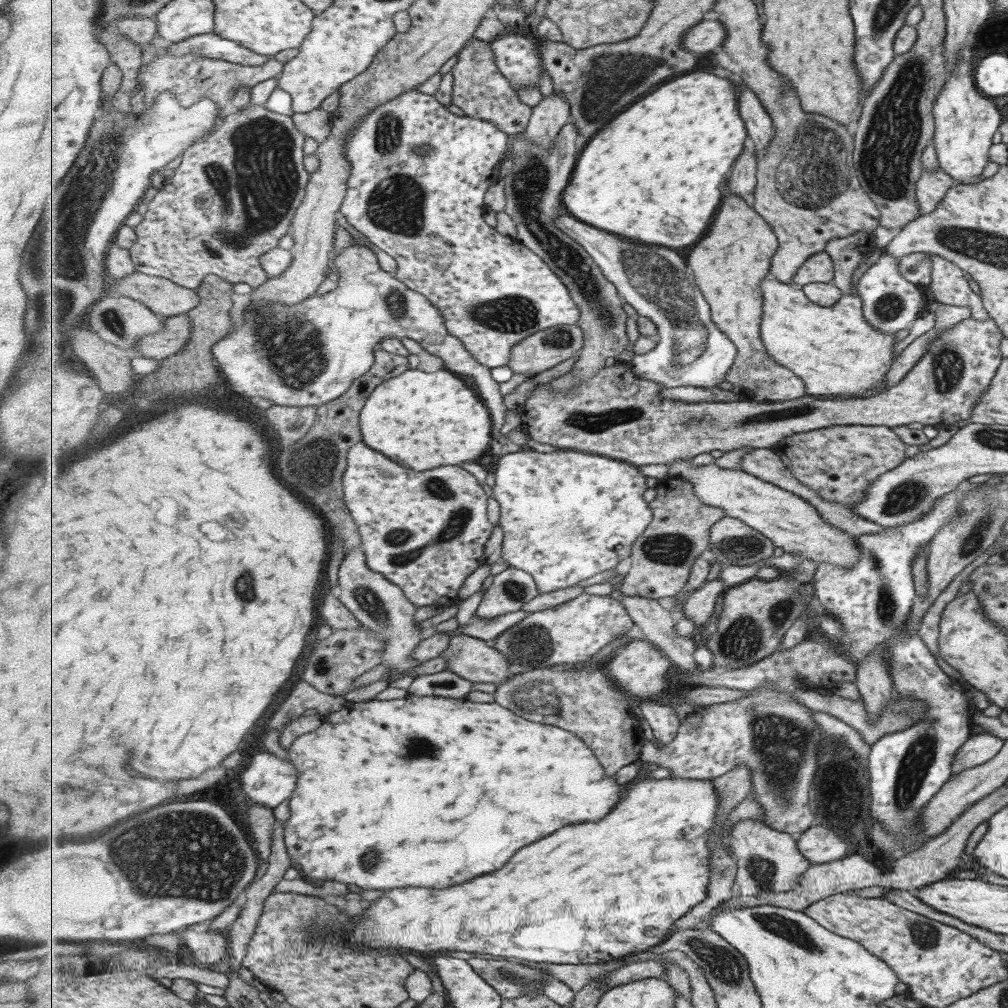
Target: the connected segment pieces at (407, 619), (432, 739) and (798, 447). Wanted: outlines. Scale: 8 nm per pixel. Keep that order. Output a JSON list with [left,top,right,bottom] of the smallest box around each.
[[337,546,424,682],[284,694,627,890],[773,425,907,510]]

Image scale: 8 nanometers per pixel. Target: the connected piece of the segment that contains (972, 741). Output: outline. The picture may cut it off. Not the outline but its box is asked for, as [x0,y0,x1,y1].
[953,732,1002,770]

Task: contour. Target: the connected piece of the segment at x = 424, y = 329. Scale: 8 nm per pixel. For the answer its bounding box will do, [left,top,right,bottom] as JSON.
[213,244,507,429]

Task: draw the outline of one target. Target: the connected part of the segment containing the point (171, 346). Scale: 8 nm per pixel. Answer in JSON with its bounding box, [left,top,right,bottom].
[135,313,193,360]

